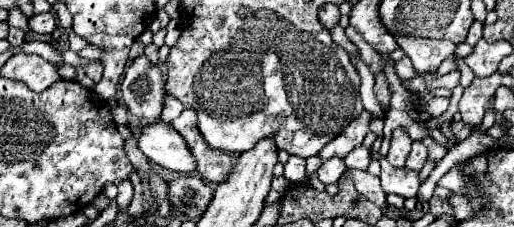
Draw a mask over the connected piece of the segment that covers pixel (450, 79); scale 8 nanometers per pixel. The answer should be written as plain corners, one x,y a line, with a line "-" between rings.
453,70
441,78
435,78
435,74
423,74
421,78
425,78
427,88
455,88
459,84
459,72

